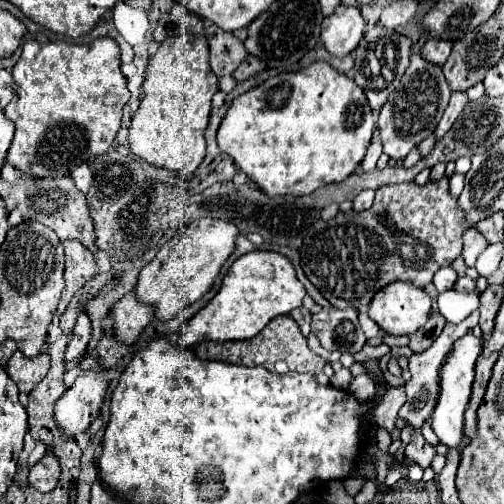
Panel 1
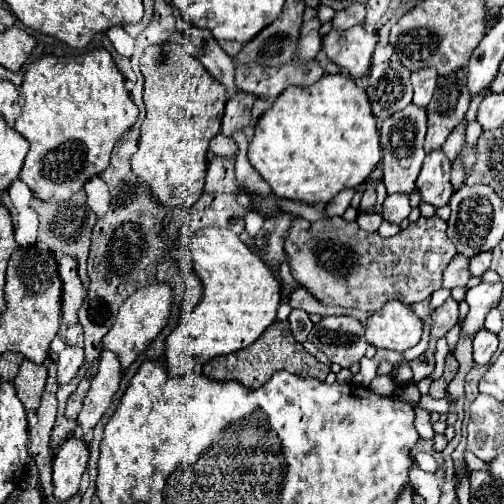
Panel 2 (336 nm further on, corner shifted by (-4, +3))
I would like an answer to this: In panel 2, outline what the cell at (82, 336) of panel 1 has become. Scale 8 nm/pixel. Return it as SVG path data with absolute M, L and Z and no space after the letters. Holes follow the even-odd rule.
M68 346L58 354L58 384L68 384L84 364L84 350L80 346Z

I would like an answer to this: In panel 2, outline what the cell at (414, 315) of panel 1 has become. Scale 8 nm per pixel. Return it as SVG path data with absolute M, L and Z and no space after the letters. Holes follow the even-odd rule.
M398 300L388 302L380 312L374 312L366 322L366 340L374 348L404 352L420 342L422 320L410 306Z

